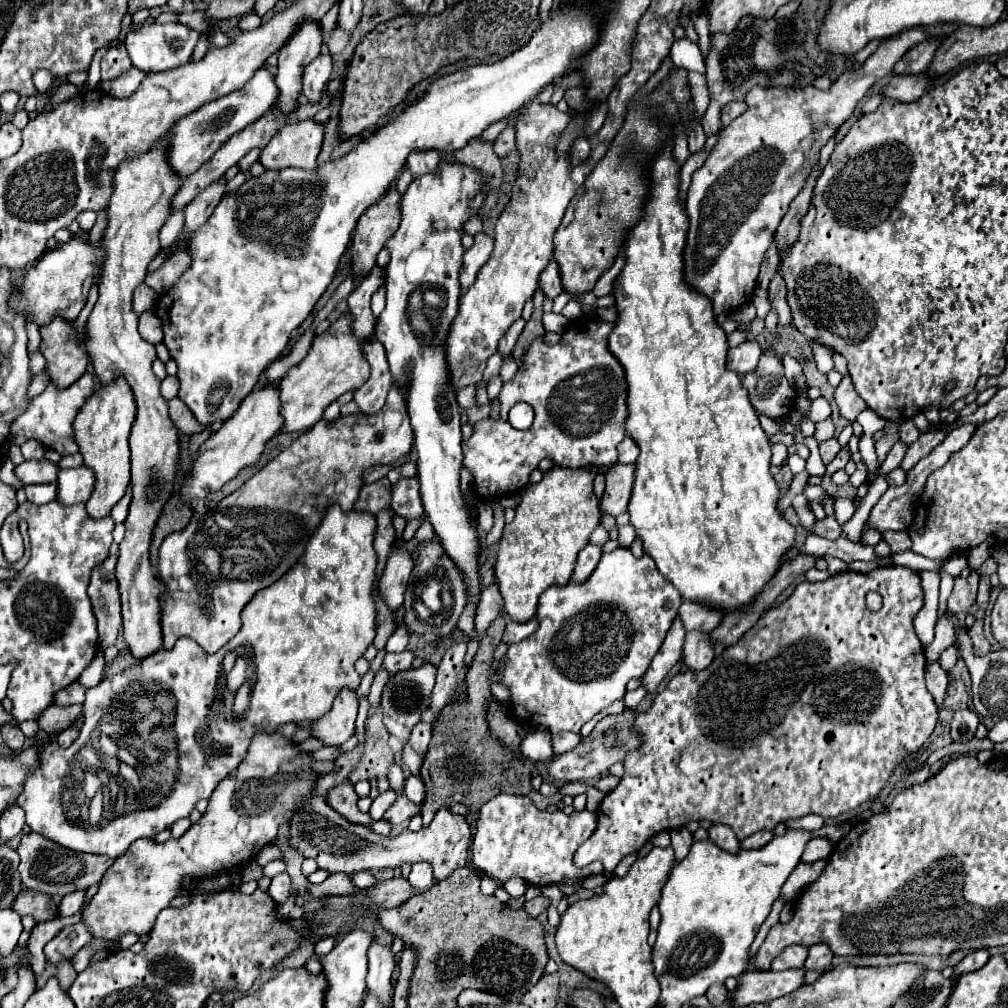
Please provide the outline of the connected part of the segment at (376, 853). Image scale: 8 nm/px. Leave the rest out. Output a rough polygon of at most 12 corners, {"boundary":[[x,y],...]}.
{"boundary":[[319,797],[291,845],[329,875],[427,861],[437,881],[467,864],[465,817],[441,807],[421,831],[377,835]]}

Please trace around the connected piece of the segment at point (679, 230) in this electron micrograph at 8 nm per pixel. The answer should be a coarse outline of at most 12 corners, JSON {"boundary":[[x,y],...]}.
{"boundary":[[673,139],[613,285],[631,525],[681,599],[795,547],[771,445],[681,279]]}

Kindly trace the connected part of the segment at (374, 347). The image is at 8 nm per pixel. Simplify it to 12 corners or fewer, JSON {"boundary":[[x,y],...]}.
{"boundary":[[365,341],[363,353],[371,377],[353,393],[365,415],[385,405],[393,385],[385,349]]}

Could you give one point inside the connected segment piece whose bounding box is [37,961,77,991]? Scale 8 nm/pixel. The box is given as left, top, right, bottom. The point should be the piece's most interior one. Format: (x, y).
(65, 973)

